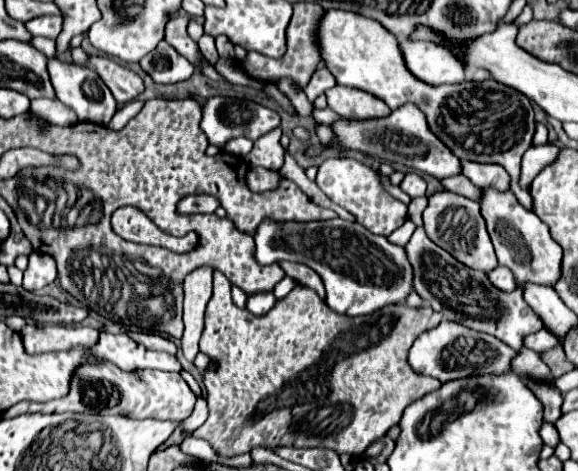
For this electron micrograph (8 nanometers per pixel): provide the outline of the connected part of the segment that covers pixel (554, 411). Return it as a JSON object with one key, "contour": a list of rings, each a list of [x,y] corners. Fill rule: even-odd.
{"contour":[[[528,382],[528,386],[532,390],[536,390],[538,398],[544,404],[544,422],[556,424],[556,420],[562,416],[562,394],[556,388],[550,388],[546,384],[534,384]]]}

